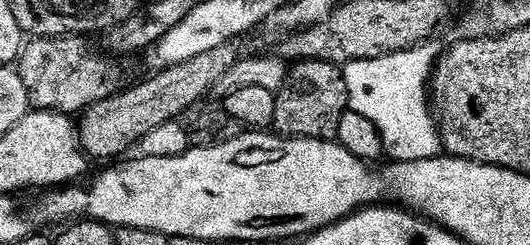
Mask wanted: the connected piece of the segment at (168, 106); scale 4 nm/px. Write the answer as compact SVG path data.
M226 42L221 44L221 48L213 48L209 52L201 52L201 56L185 60L185 64L160 69L155 72L159 74L153 75L152 78L147 78L128 90L120 89L82 111L77 129L79 142L83 145L88 159L118 159L123 156L118 154L125 153L130 146L138 147L139 141L149 132L153 132L153 128L161 128L161 124L182 119L182 114L193 109L203 94L209 94L217 80L221 80L221 76L225 76L225 72L229 72L229 68L239 61L241 51L236 46L236 43Z

